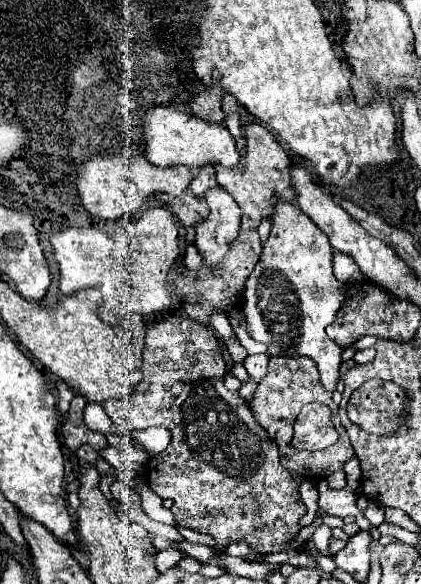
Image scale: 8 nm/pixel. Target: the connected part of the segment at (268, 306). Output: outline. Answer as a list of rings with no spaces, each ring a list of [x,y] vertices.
[[[277,201],[271,223],[273,223],[271,235],[263,247],[261,259],[255,265],[245,285],[243,311],[247,315],[249,333],[255,341],[267,345],[269,357],[311,357],[319,369],[321,385],[333,393],[339,381],[339,365],[343,349],[331,337],[327,337],[325,329],[335,321],[339,309],[347,301],[347,291],[343,283],[339,283],[337,277],[333,275],[333,247],[329,243],[329,237],[293,203]]]

